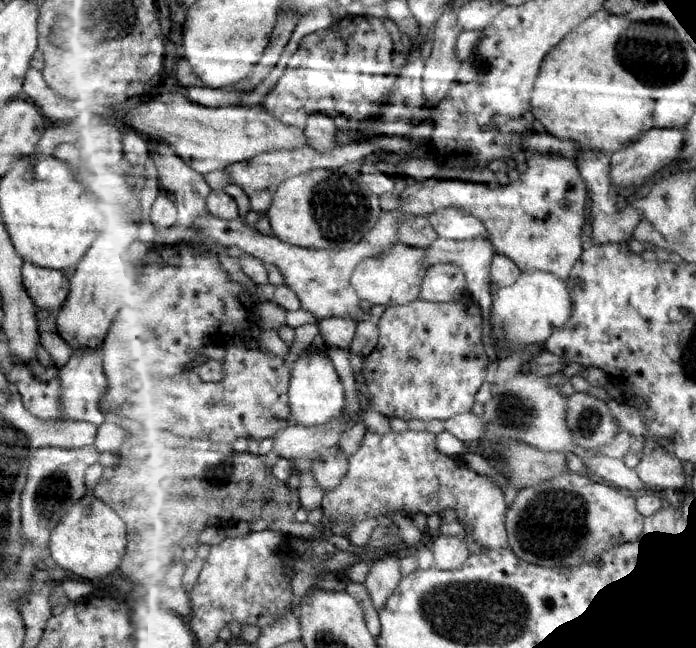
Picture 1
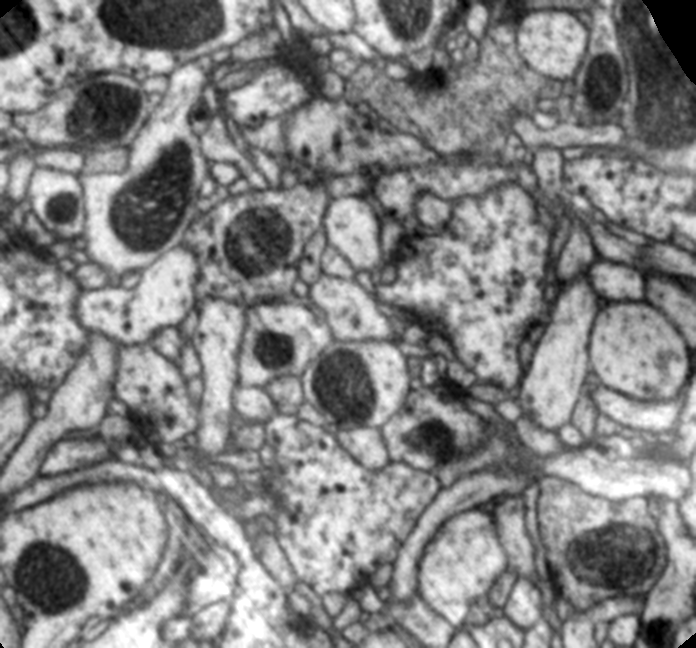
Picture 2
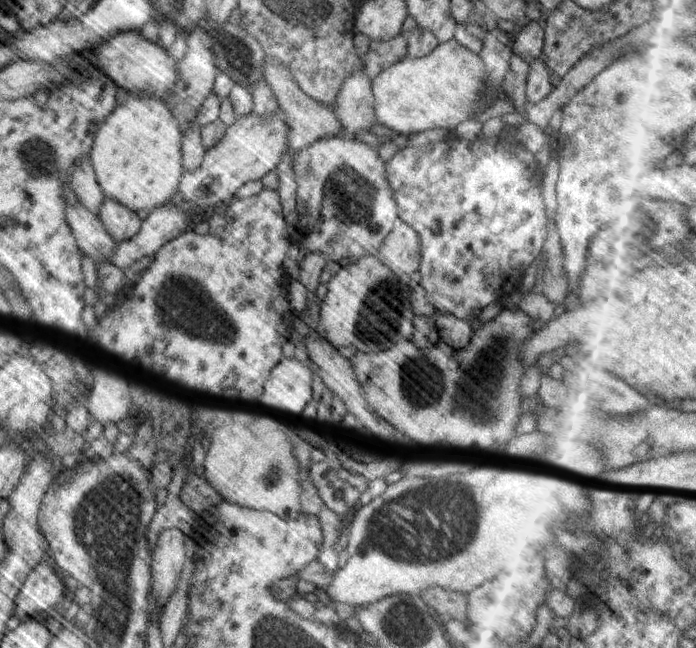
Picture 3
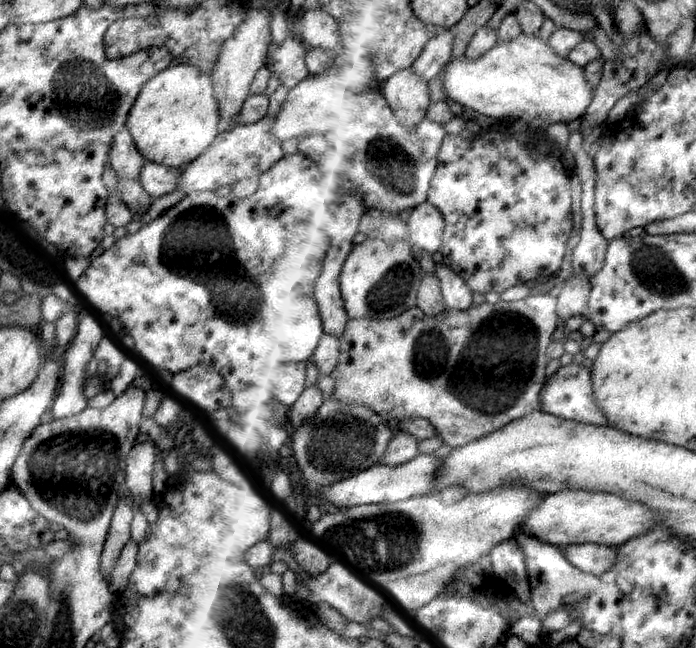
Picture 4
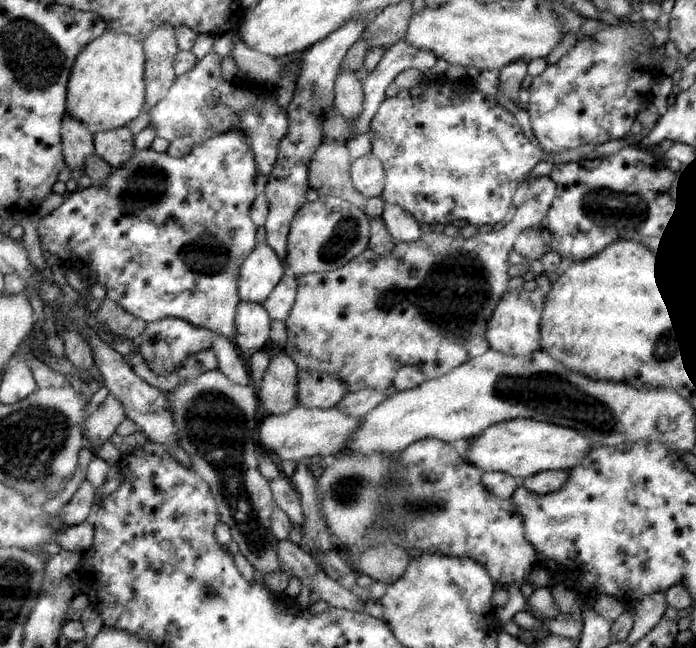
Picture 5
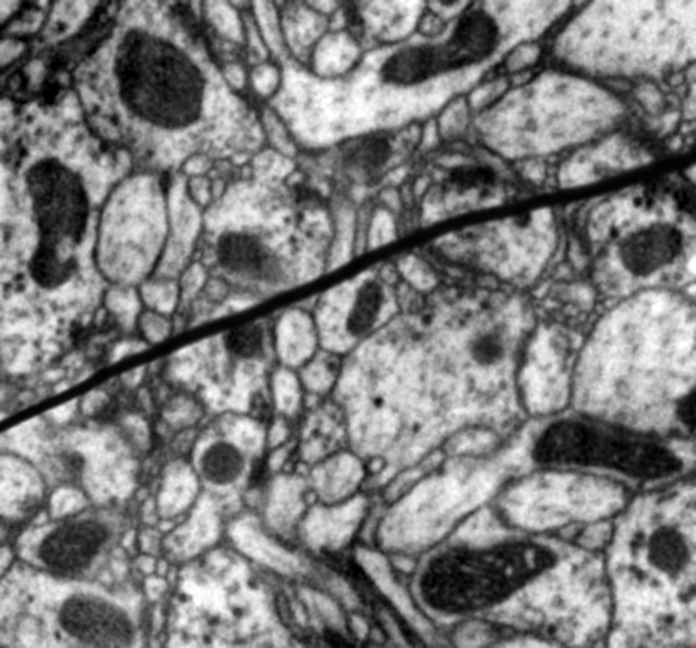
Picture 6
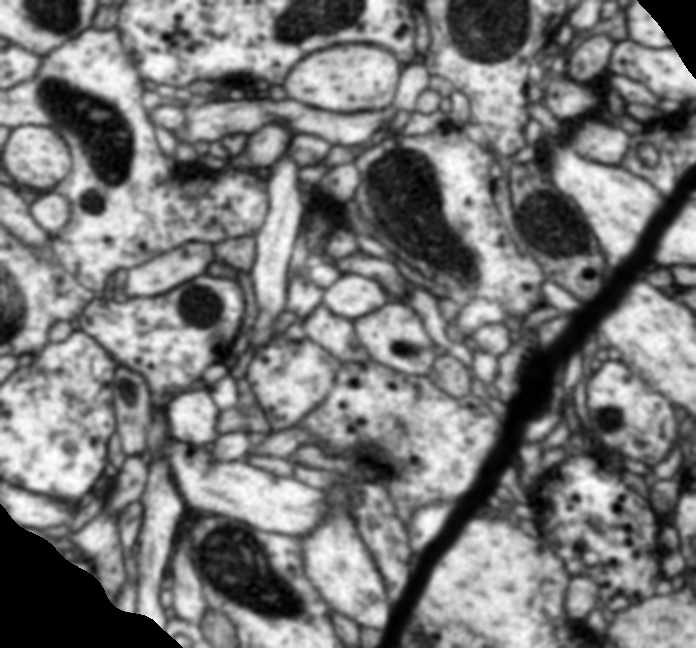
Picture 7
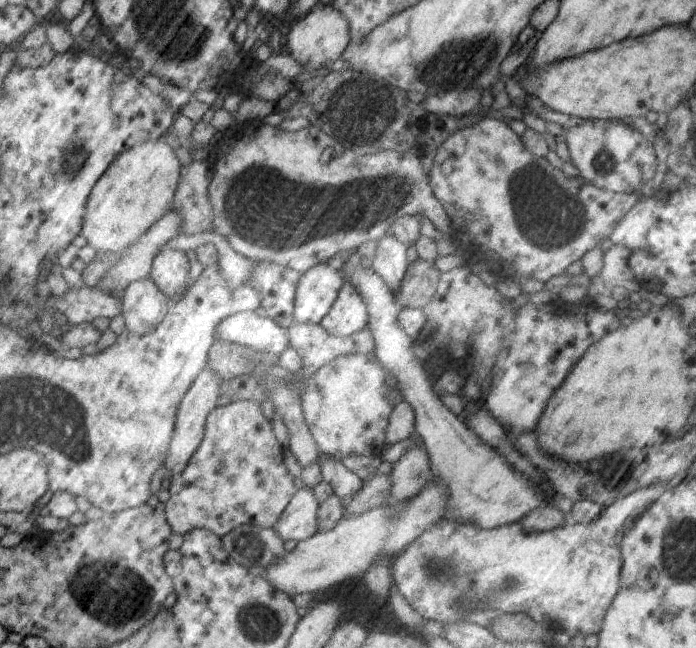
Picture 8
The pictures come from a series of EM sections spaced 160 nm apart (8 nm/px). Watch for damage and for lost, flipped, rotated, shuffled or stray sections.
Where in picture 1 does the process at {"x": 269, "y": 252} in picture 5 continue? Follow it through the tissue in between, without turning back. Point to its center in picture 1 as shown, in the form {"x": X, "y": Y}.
{"x": 317, "y": 391}

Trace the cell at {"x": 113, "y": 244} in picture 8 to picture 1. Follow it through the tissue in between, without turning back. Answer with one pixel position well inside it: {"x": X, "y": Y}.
{"x": 51, "y": 220}

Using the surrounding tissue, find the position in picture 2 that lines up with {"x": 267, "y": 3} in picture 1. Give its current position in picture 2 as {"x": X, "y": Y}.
{"x": 442, "y": 587}

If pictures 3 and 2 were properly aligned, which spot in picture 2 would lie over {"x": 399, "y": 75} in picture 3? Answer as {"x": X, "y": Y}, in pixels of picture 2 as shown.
{"x": 475, "y": 564}

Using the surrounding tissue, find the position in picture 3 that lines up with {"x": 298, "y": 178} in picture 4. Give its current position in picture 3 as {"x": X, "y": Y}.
{"x": 267, "y": 212}

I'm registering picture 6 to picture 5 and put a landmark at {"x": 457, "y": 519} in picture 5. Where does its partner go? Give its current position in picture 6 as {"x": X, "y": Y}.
{"x": 527, "y": 580}

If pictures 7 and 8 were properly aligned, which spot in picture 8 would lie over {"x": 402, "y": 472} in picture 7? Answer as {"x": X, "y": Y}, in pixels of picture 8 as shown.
{"x": 466, "y": 382}

